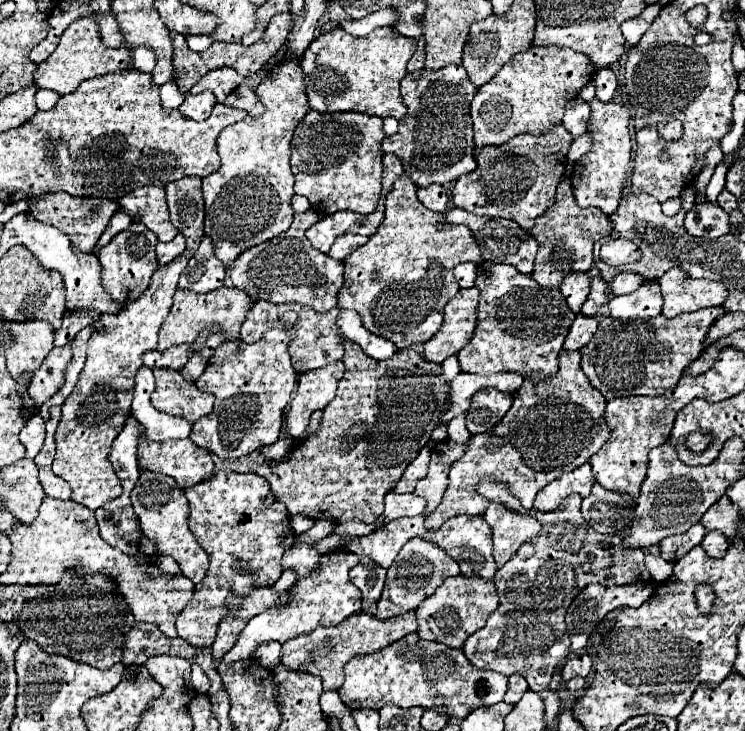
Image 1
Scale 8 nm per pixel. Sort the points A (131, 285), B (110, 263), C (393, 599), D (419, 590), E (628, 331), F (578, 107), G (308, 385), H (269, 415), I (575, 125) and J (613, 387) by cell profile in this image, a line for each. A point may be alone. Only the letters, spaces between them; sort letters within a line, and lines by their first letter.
A B
C D
E J
F I
G
H

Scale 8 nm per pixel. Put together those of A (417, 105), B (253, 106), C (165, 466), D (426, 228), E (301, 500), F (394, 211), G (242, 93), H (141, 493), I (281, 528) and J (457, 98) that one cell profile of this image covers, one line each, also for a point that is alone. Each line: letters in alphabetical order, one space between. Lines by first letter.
A J
B G
C
D F
E
H
I

